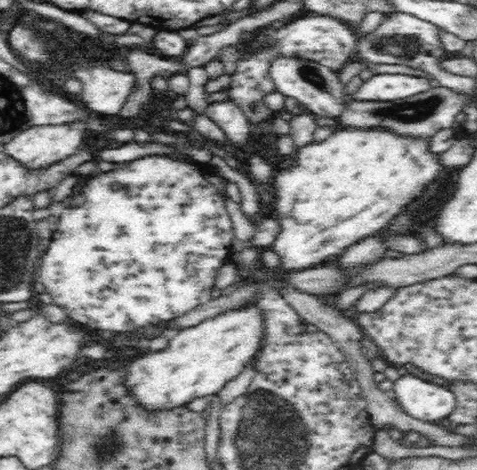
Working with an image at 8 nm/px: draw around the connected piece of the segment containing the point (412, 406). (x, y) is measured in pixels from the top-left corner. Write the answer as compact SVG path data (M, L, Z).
M410 374L393 382L392 395L406 414L428 422L448 417L457 405L456 395L449 388Z

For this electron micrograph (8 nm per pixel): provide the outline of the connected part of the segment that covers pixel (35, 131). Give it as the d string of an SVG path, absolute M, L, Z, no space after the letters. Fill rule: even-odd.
M75 119L74 122L34 126L17 133L10 142L5 143L3 152L17 159L20 163L26 164L26 166L48 166L76 154L76 150L84 142L86 132L88 132L88 121L85 119Z

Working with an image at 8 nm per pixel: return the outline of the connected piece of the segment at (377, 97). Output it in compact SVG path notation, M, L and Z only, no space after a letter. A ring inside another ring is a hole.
M375 74L366 82L361 82L362 88L352 94L354 101L390 102L406 99L414 94L424 93L432 89L430 80L407 74Z

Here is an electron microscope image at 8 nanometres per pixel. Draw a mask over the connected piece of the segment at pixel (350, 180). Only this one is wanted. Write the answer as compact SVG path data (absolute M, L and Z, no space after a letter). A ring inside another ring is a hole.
M366 126L366 127L339 127L336 132L330 135L330 138L322 144L314 144L314 146L304 146L300 148L300 154L298 154L298 164L296 168L288 168L288 170L280 170L276 176L274 176L274 188L275 194L278 194L278 200L275 200L273 206L273 212L276 214L277 221L281 224L280 232L271 244L271 250L279 256L281 260L281 268L288 271L299 271L310 267L323 264L328 257L338 256L340 253L344 253L346 249L350 248L355 242L361 241L363 238L369 237L374 233L381 232L382 229L388 229L392 222L396 221L402 213L408 209L412 209L412 206L424 197L429 192L429 186L437 182L440 176L449 173L444 163L442 163L442 156L440 154L434 154L430 152L430 138L432 136L427 135L426 138L422 138L421 135L406 135L396 134L389 127L384 126Z

